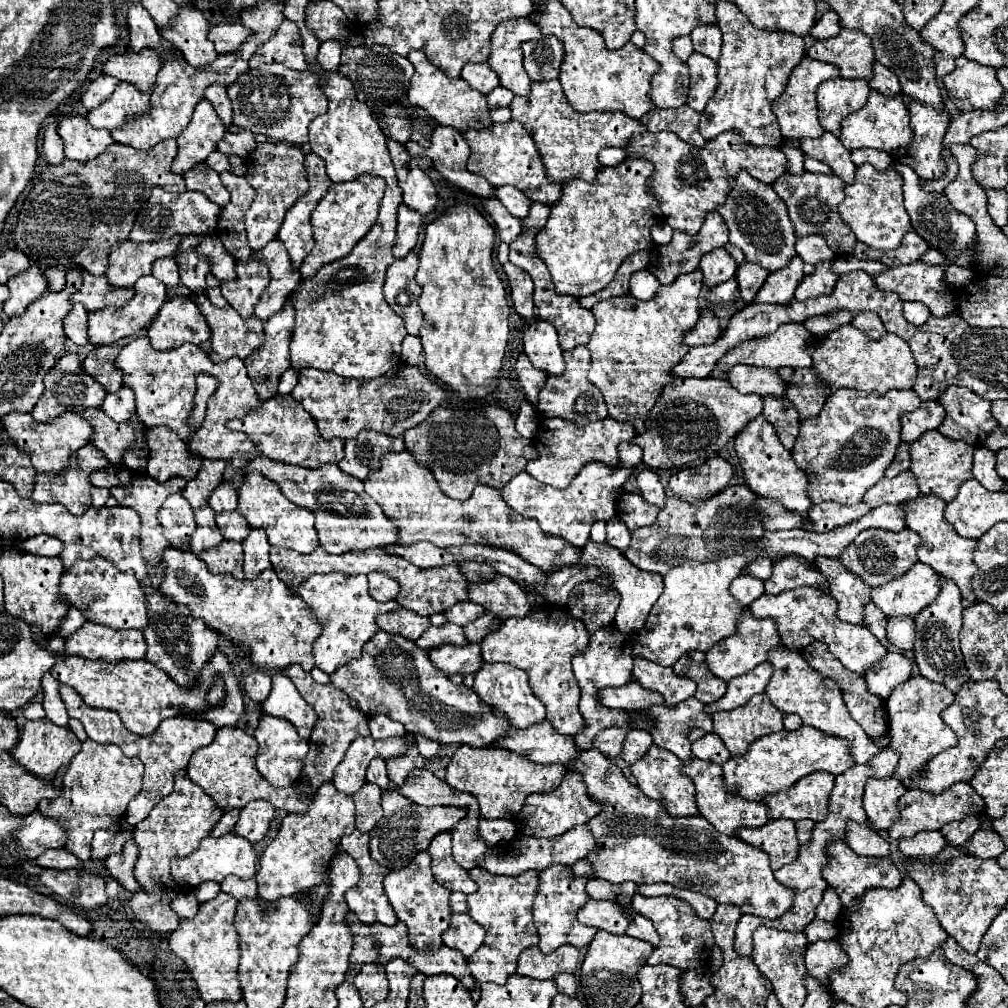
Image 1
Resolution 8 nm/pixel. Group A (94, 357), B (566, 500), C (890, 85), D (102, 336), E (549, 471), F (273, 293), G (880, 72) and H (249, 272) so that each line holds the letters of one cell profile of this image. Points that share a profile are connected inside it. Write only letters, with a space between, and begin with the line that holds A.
A
B
C G
D
E
F
H

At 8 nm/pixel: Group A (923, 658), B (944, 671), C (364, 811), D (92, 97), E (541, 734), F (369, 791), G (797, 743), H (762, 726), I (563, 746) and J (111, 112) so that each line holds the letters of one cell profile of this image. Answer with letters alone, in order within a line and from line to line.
A B
C F
D
E I
G
H
J

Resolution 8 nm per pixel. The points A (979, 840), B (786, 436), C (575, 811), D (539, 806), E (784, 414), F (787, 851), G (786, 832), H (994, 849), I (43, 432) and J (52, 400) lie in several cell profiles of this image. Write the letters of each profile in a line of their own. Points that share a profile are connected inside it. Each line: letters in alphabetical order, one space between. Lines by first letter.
A H
B E
C D
F G
I
J

